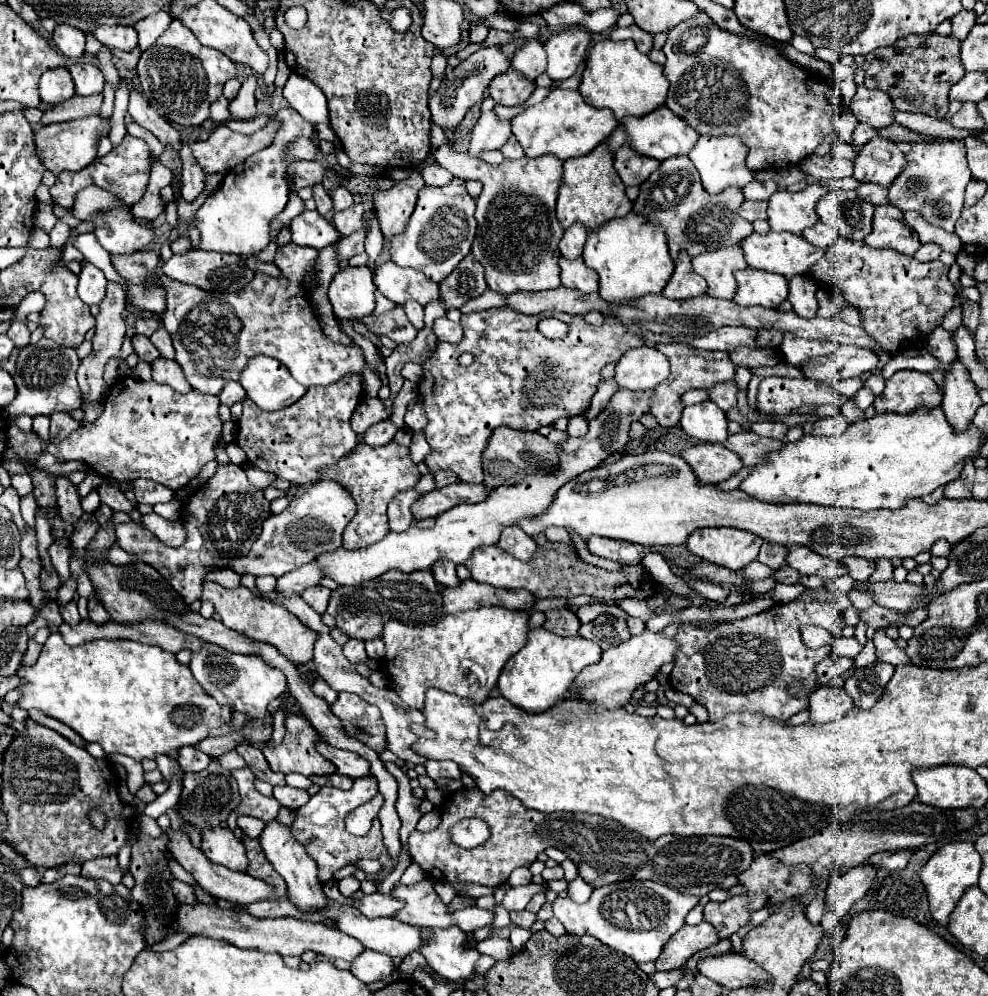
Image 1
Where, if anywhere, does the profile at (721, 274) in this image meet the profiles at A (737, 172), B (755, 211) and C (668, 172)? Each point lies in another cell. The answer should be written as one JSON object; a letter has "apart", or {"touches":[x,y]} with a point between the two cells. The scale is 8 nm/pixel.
{"A":"apart","B":"apart","C":{"touches":[715,250]}}

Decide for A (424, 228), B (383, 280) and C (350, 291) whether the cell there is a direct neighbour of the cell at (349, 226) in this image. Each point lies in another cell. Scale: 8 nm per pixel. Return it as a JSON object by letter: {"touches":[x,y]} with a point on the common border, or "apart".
{"A":"apart","B":"apart","C":"apart"}

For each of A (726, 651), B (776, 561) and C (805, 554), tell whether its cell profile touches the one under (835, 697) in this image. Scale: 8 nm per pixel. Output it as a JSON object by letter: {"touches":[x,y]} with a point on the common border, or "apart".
{"A":{"touches":[808,696]},"B":"apart","C":"apart"}

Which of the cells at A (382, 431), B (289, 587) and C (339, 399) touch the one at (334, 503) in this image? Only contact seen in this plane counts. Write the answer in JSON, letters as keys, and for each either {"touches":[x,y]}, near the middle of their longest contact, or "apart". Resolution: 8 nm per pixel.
{"A":"apart","B":{"touches":[296,568]},"C":{"touches":[309,482]}}

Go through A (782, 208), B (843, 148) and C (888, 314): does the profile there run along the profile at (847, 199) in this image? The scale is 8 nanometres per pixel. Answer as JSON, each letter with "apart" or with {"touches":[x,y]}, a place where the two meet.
{"A":{"touches":[816,205]},"B":"apart","C":{"touches":[838,232]}}

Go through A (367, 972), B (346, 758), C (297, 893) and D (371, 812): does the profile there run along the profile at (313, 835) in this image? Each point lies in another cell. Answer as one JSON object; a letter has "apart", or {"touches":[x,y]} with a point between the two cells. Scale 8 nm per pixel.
{"A":"apart","B":{"touches":[362,777]},"C":{"touches":[307,853]},"D":{"touches":[353,810]}}

